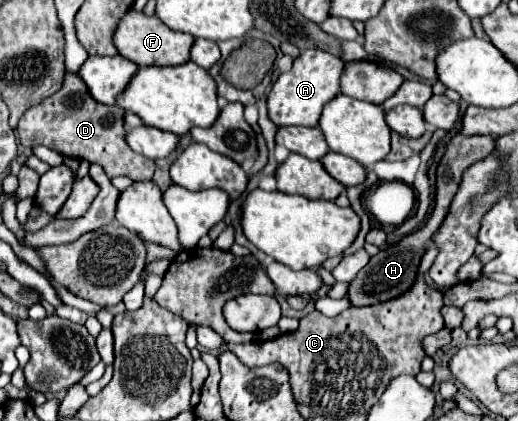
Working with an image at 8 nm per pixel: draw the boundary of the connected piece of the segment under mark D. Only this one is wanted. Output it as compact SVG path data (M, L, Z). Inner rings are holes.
M68 72L56 94L28 108L28 112L20 118L16 132L22 146L34 148L42 144L62 156L74 156L78 160L88 160L90 164L100 164L108 178L128 176L132 180L152 180L156 164L128 146L124 114L124 108L104 106L92 100L84 80L76 72Z

